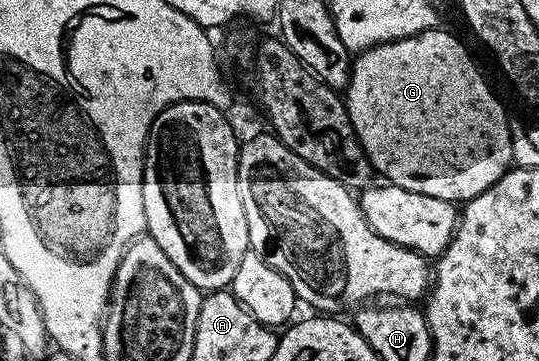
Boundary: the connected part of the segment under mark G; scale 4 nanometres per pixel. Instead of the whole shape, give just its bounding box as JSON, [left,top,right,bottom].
[343,28,513,203]

